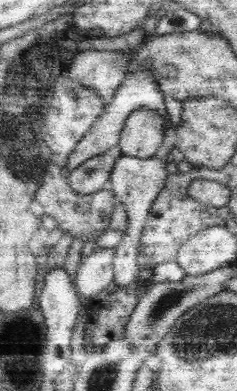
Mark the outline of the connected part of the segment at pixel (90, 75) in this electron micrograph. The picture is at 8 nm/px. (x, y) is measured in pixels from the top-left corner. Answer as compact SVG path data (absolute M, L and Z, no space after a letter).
M141 44L137 45L129 52L96 50L79 52L72 59L72 63L63 68L61 74L83 83L83 86L97 92L97 95L101 95L104 105L109 104L117 88L121 86L122 80L127 75L125 72L127 72L127 66L129 66L131 61L131 54L129 53L135 52L135 48L138 47L141 47Z

